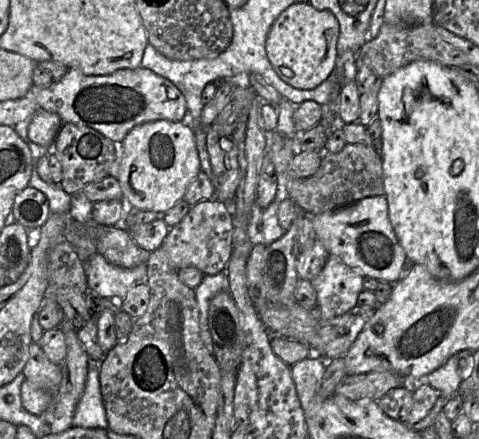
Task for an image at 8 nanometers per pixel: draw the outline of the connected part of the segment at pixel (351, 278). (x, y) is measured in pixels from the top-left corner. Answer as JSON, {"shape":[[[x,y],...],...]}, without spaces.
{"shape":[[[330,254],[323,270],[310,281],[317,293],[318,320],[341,316],[358,305],[358,296],[364,290],[363,281],[360,272]]]}

